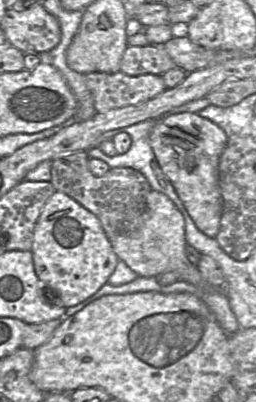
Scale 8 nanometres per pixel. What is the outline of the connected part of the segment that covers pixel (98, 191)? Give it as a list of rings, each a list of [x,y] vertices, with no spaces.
[[[74,152],[51,161],[51,184],[94,214],[100,221],[108,239],[128,233],[139,225],[139,217],[146,208],[146,198],[152,188],[143,174],[132,168],[110,168],[102,177],[95,177],[88,167],[87,152]]]

